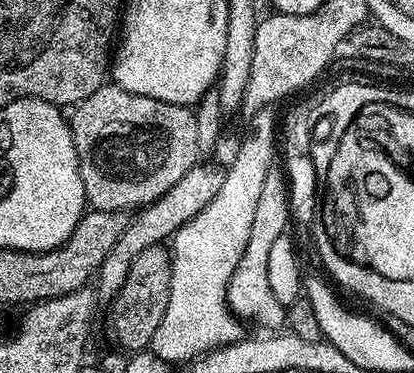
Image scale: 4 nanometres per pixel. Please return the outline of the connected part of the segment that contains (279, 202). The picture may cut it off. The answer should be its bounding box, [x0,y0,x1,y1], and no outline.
[228,166,290,332]

